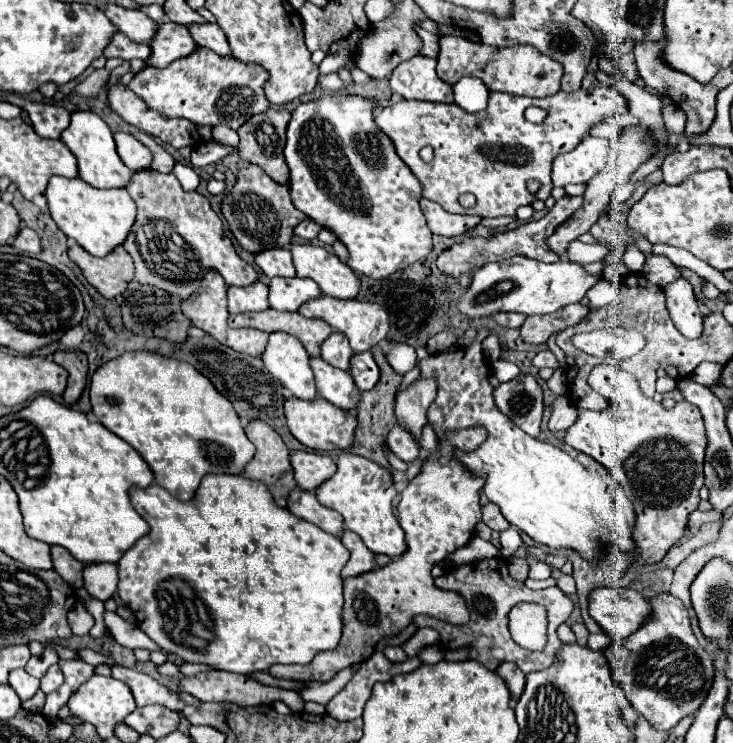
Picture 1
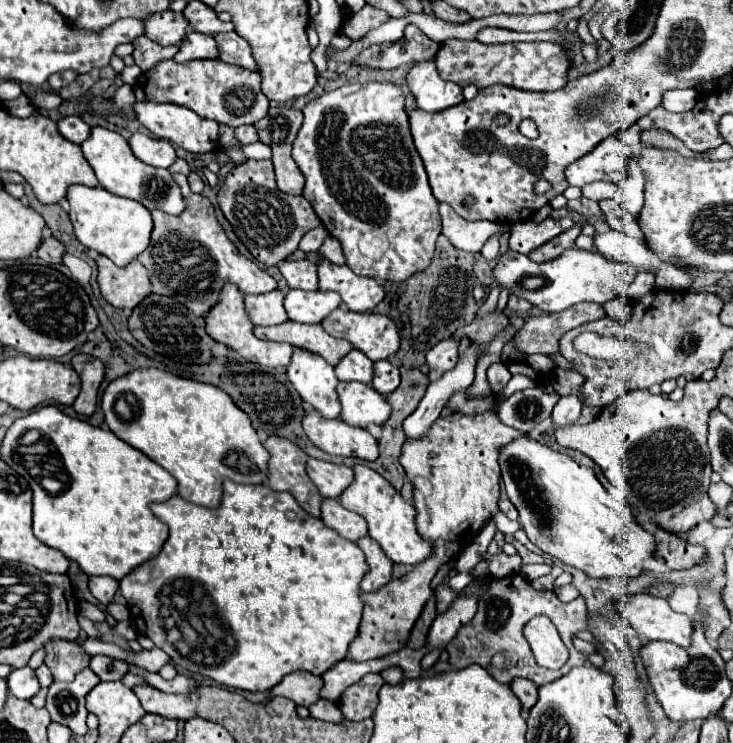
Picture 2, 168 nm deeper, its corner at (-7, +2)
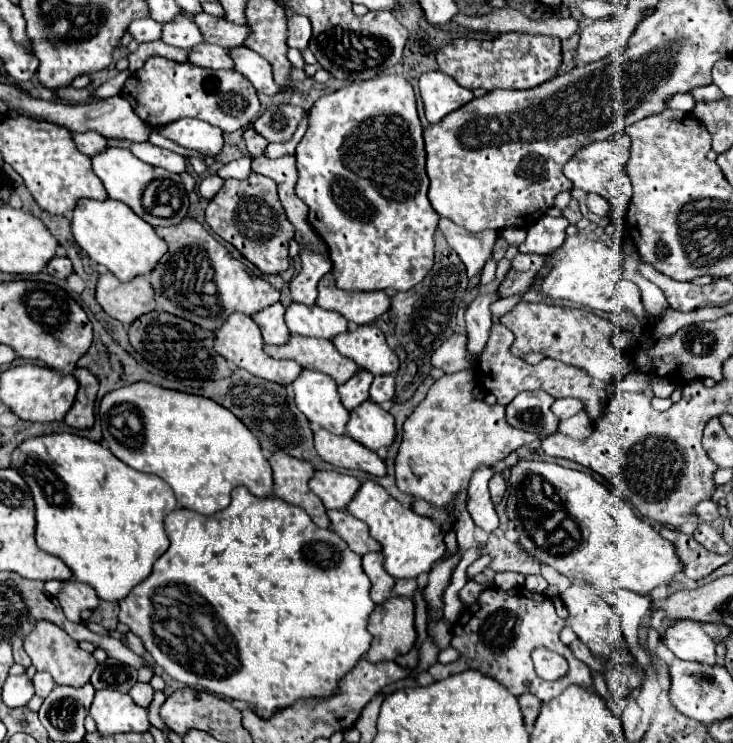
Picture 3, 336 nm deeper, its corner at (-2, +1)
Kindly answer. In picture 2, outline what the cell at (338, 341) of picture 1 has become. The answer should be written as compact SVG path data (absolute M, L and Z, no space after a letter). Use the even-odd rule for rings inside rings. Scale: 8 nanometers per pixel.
M351 350L335 368L337 378L341 382L365 382L371 384L373 380L373 362L365 358L359 350Z

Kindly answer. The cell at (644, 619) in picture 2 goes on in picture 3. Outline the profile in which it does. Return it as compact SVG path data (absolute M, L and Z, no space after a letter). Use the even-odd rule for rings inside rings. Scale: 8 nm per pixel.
M676 619L670 627L660 631L660 639L676 657L684 661L716 663L716 643L702 631L696 621Z

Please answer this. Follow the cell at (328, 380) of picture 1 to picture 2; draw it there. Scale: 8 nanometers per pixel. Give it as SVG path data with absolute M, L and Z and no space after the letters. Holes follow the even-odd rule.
M339 382L337 394L343 406L341 420L351 426L357 428L367 428L369 424L383 426L391 416L391 406L387 404L387 400L369 384Z

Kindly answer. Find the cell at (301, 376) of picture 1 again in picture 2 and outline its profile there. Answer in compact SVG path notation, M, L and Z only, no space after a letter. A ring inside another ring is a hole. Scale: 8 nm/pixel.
M293 348L293 358L287 366L287 378L303 402L311 404L321 416L341 416L341 404L335 390L339 380L335 376L335 368L329 366L321 356Z

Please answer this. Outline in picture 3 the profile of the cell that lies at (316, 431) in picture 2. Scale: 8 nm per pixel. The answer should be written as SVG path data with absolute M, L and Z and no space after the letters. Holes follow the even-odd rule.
M316 429L314 447L326 463L332 463L336 467L360 469L376 477L382 477L386 473L384 461L374 451L348 435L334 435L326 429Z

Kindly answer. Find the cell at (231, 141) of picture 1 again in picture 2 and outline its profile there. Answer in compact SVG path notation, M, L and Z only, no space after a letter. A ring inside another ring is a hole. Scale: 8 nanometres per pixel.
M239 126L237 130L235 130L235 136L237 136L237 140L241 142L241 144L251 144L251 142L257 142L259 138L257 138L257 130L253 128L253 126Z

